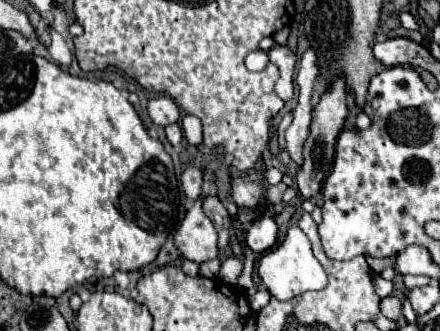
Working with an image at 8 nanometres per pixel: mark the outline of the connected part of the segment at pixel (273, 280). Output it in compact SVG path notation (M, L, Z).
M297 225L289 227L289 231L279 247L267 251L261 257L257 271L259 271L259 277L263 279L263 283L267 285L269 293L275 295L279 301L287 301L287 299L293 299L295 295L301 295L303 291L323 289L327 285L327 275L325 275L321 263L315 259L307 235Z

